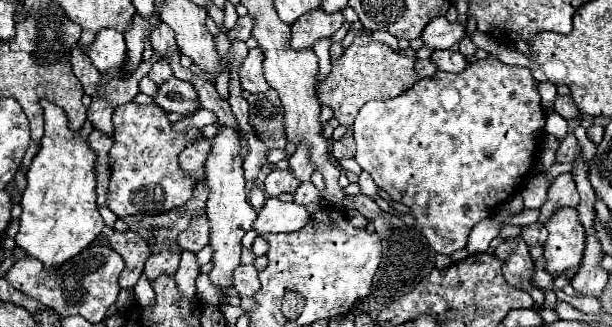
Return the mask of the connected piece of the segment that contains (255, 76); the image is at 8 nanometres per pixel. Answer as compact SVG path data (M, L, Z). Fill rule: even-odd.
M261 48L249 50L247 58L239 66L239 82L241 82L241 88L249 94L259 94L269 90L269 84L263 78L263 50Z

